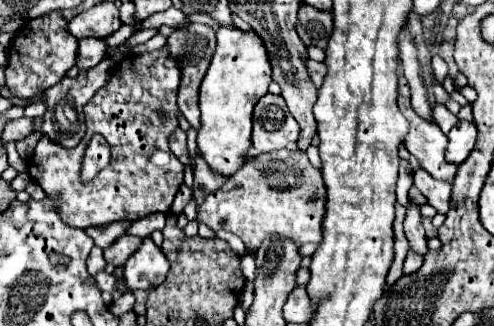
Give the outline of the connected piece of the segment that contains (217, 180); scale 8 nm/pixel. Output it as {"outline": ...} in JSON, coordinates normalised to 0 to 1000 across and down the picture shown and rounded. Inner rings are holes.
{"outline":[[[403,463],[395,469],[395,518],[391,518],[391,531],[395,531],[391,610],[395,610],[395,623],[399,623],[403,635],[411,629],[415,604],[419,604],[423,592],[439,586],[439,580],[464,549],[464,543],[451,543],[451,537],[443,537],[443,531],[427,525],[427,512],[415,500],[415,488],[407,482]]]}

